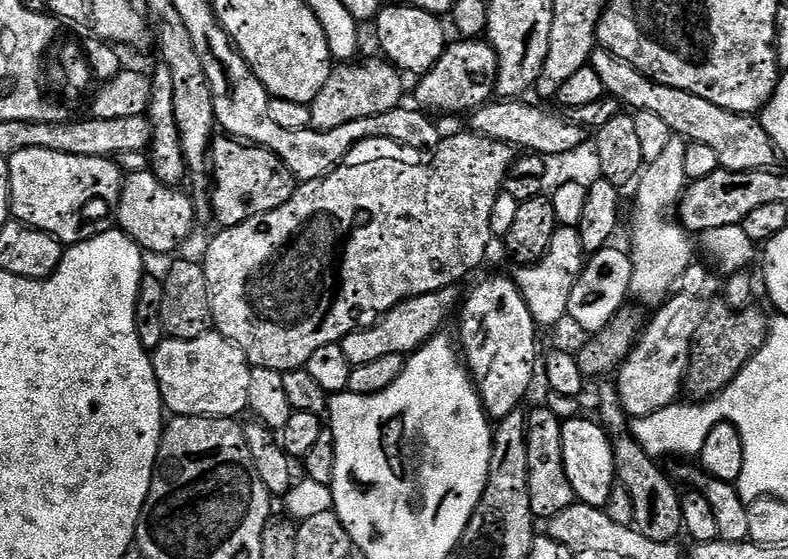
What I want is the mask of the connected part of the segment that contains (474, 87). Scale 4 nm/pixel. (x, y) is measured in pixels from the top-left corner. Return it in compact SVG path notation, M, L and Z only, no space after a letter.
M457 39L455 42L449 43L442 58L438 58L438 62L434 62L434 66L429 72L424 73L415 81L417 100L415 103L428 114L437 114L436 112L471 114L493 99L497 74L498 58L487 39Z

